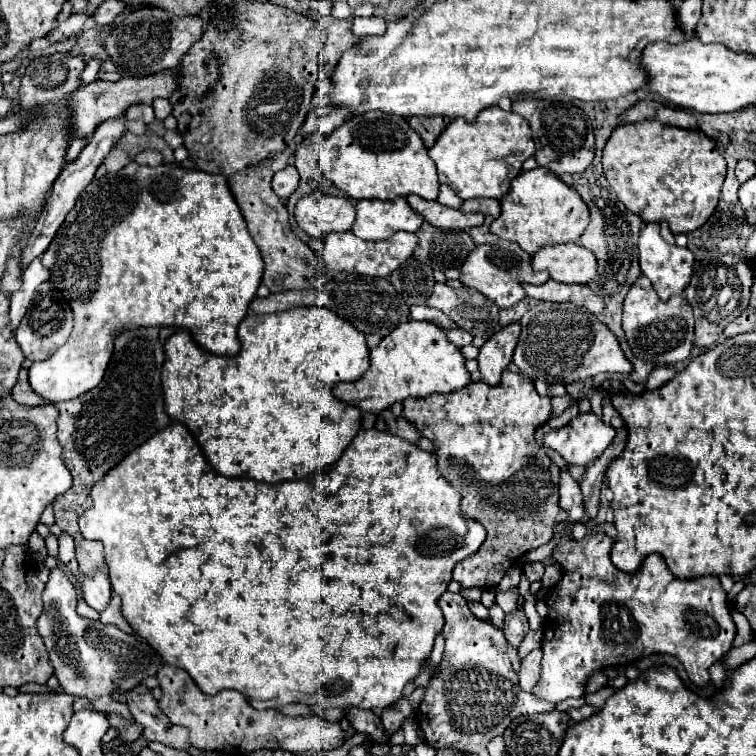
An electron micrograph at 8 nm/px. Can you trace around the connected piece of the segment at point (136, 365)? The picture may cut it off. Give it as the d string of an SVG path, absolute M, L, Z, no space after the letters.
M137 328L131 332L123 332L115 340L115 352L101 384L85 396L79 396L77 400L55 404L59 410L57 436L63 446L63 462L73 476L73 486L53 502L55 524L63 532L73 536L77 562L83 572L91 572L101 564L105 566L103 544L85 540L77 526L79 516L93 504L91 488L129 452L133 452L153 434L161 432L171 424L171 418L165 414L163 408L163 390L159 380L161 366L163 344L159 342L159 328Z

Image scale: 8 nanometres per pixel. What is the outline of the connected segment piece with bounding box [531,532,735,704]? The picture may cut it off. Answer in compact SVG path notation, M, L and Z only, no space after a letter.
M587 534L581 540L571 542L561 538L553 558L563 568L563 578L547 594L547 606L551 616L545 618L545 640L543 640L543 660L539 684L531 690L537 698L549 702L563 702L567 698L581 698L585 694L587 678L607 666L627 666L639 656L647 654L671 654L675 656L689 680L697 686L709 682L709 666L715 664L723 654L729 652L735 638L735 622L727 604L727 594L719 584L717 576L703 576L693 580L675 578L665 560L659 554L649 554L641 568L633 574L617 570L611 562L610 551L614 540L603 534Z

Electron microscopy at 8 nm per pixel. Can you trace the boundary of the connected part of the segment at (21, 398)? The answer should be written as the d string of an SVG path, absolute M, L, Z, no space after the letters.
M25 368L19 372L19 380L17 380L17 384L13 386L11 396L15 398L15 402L25 404L25 406L41 406L41 404L47 404L47 400L41 398L41 396L37 396L37 394L33 392L33 388L29 386L27 370L25 370Z

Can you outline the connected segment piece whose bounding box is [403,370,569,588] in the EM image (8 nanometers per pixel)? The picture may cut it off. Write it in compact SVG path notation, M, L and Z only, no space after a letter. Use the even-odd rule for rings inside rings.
M509 370L503 372L499 386L489 386L485 382L471 382L469 386L451 394L403 400L403 418L411 422L423 438L435 442L439 470L453 466L459 468L463 480L459 486L459 492L463 496L461 512L481 522L487 530L487 540L483 542L483 546L473 556L459 562L453 570L453 580L457 580L463 588L497 586L503 578L503 572L507 572L515 560L519 560L525 552L549 542L553 536L553 528L557 524L567 522L569 518L567 512L559 508L559 468L547 458L543 448L533 440L533 432L549 420L549 414L551 414L551 398L539 396L529 378L525 378L523 374L513 374ZM467 472L473 472L475 478L469 480ZM497 484L499 484L499 498L485 500L483 488Z

